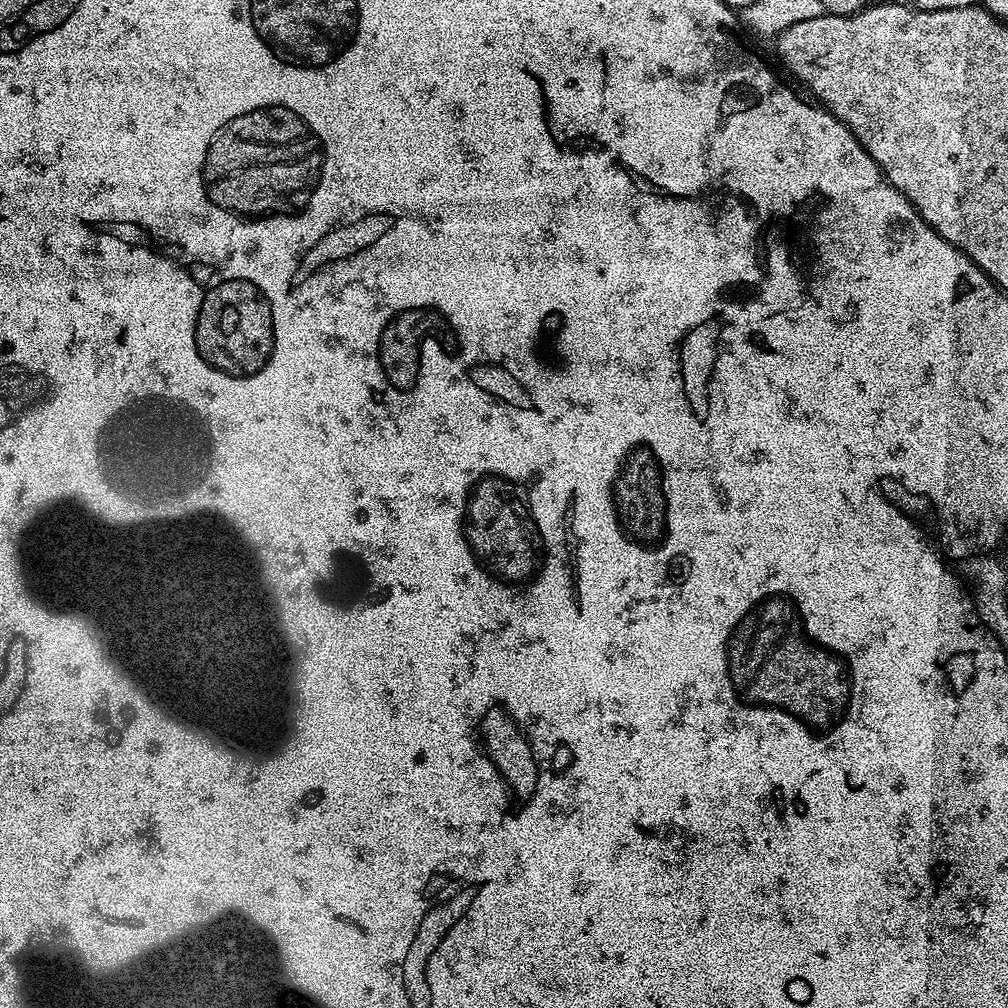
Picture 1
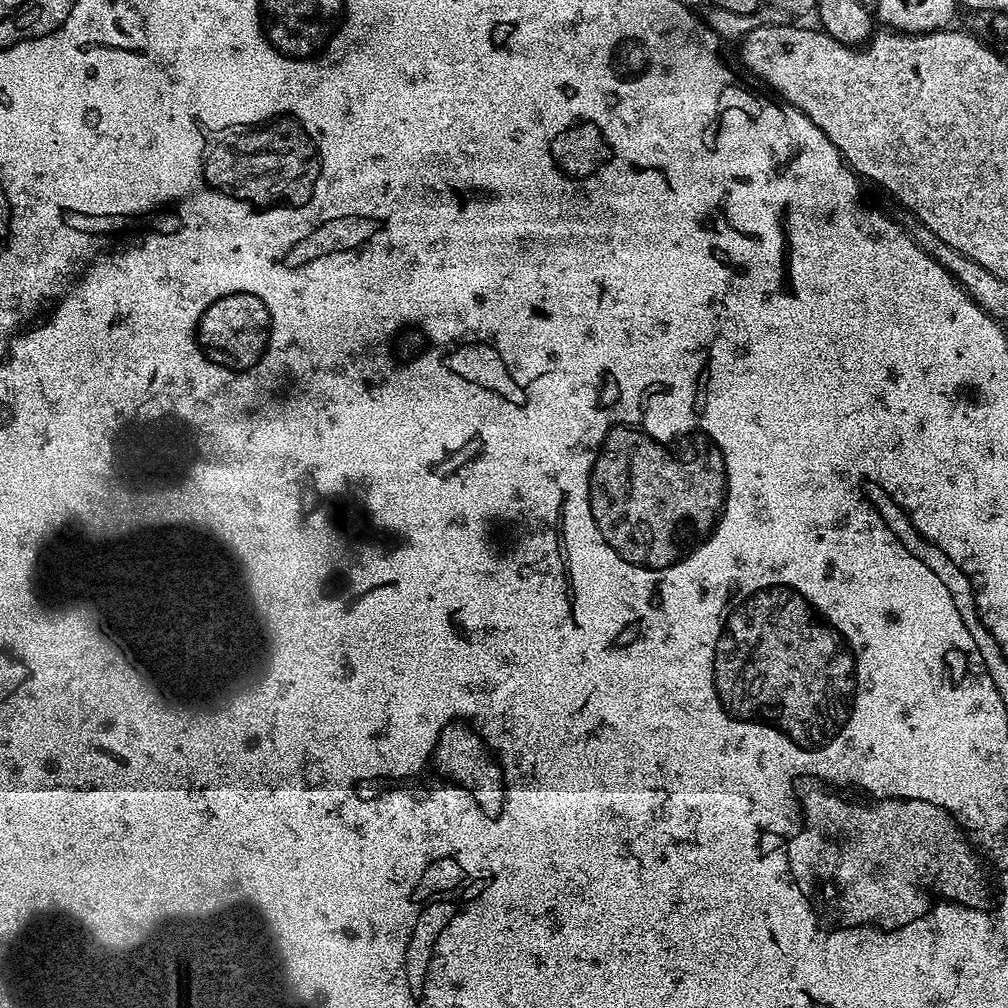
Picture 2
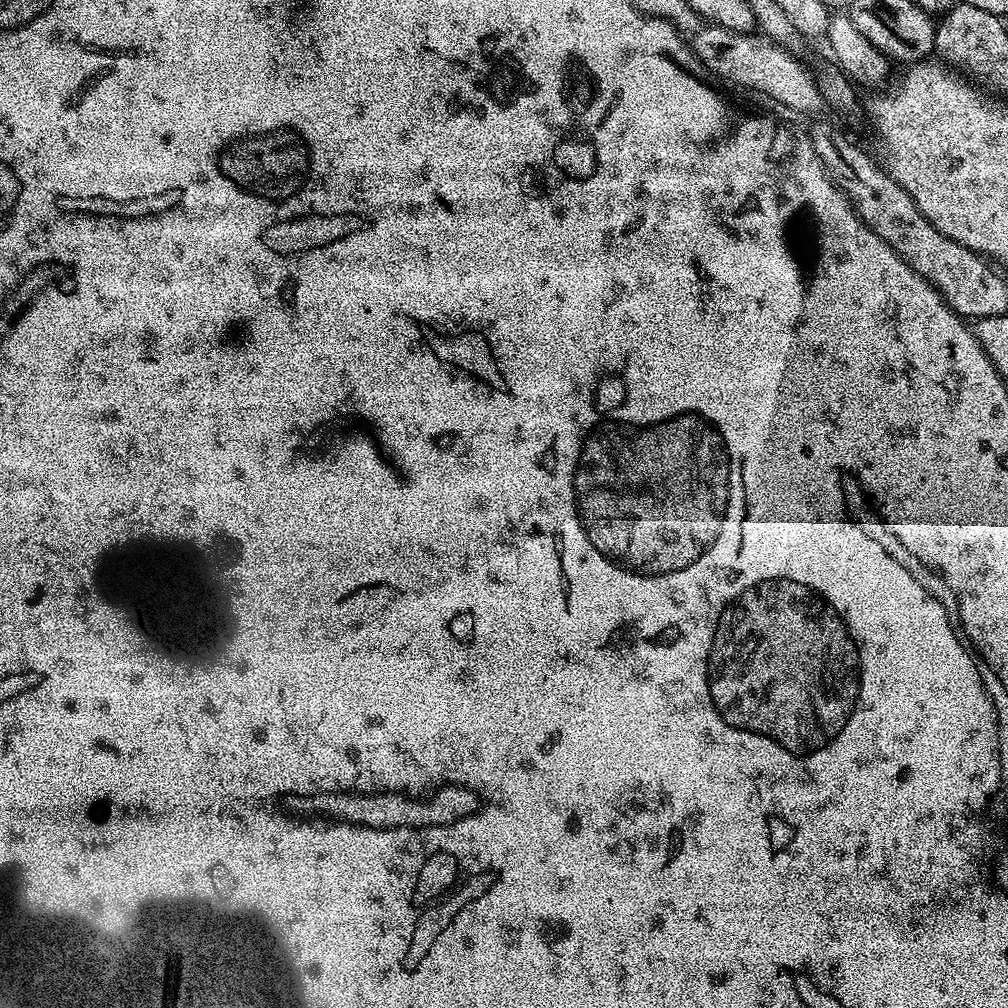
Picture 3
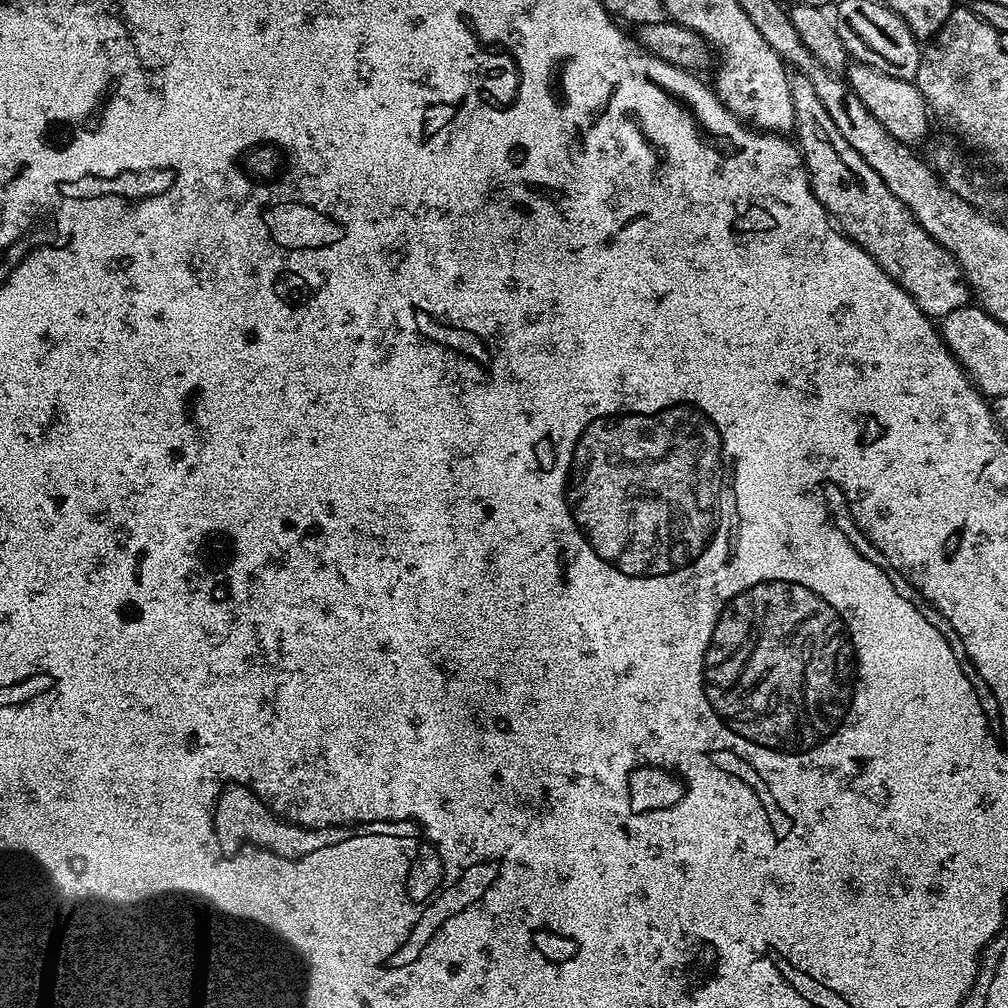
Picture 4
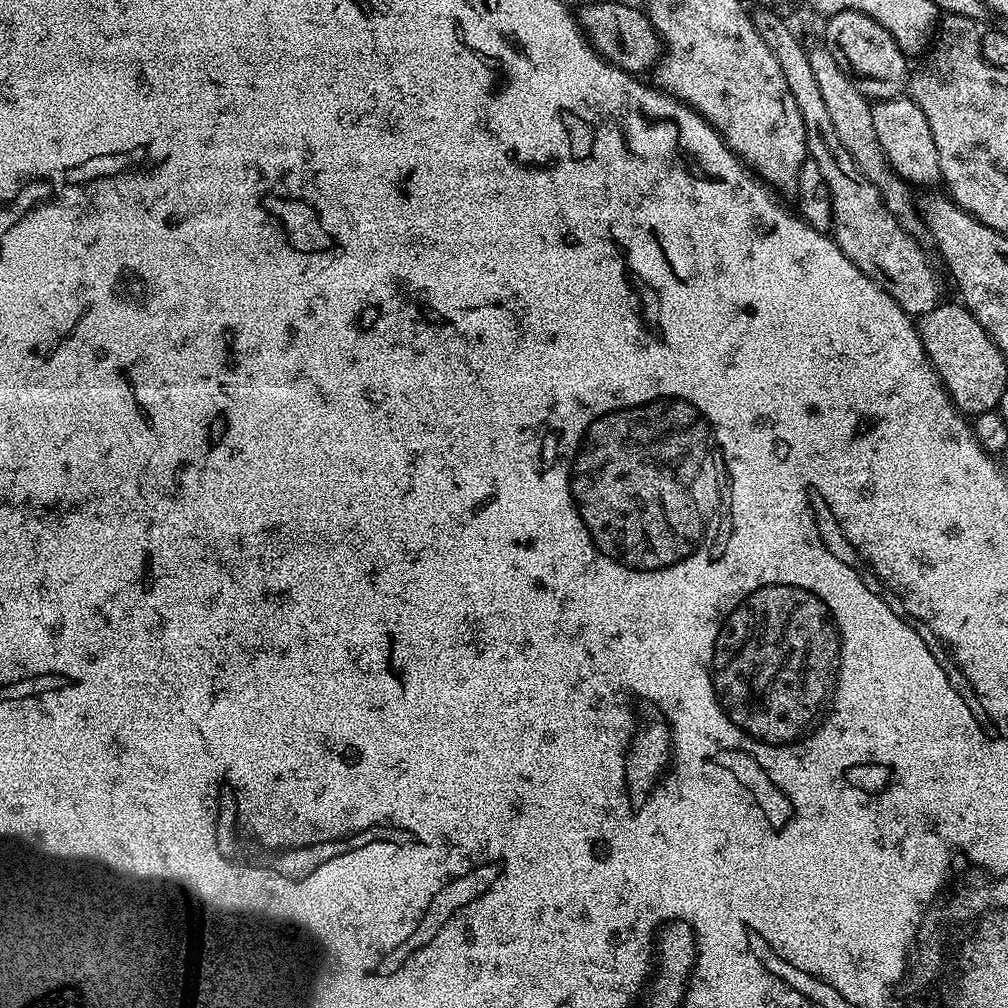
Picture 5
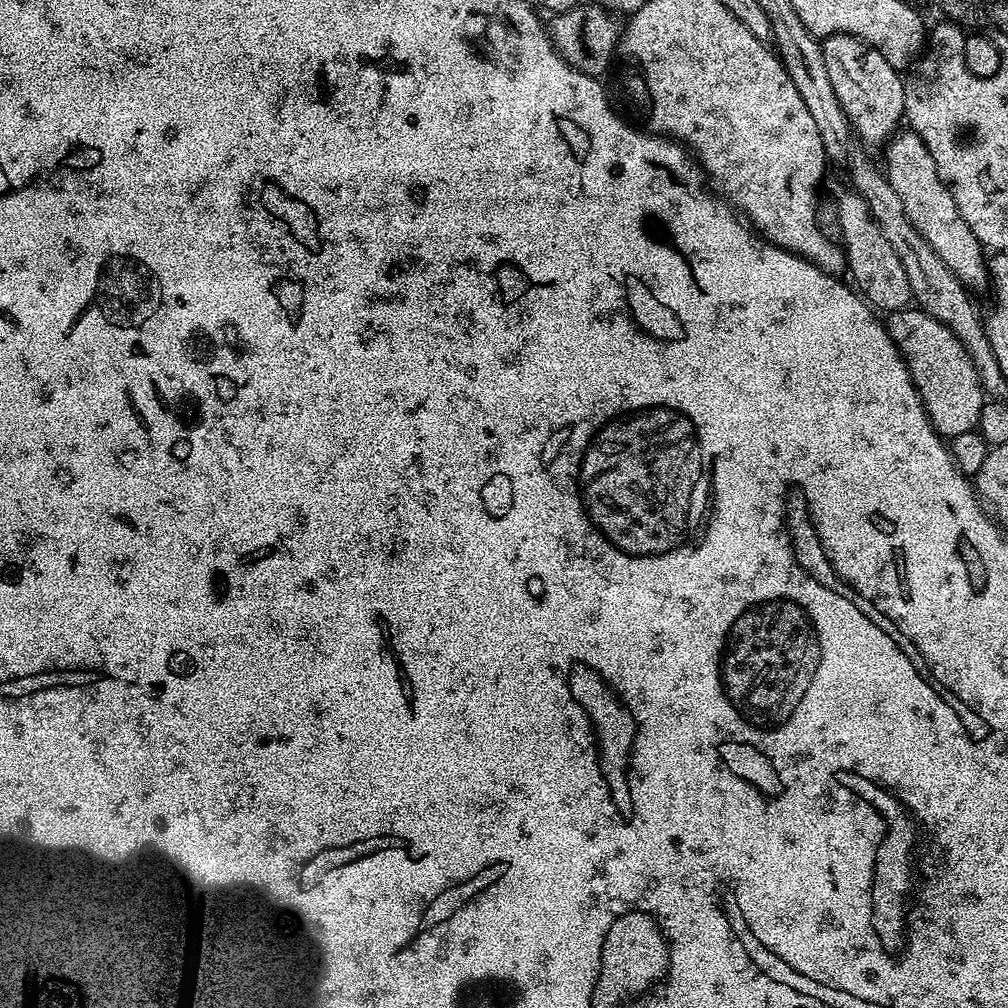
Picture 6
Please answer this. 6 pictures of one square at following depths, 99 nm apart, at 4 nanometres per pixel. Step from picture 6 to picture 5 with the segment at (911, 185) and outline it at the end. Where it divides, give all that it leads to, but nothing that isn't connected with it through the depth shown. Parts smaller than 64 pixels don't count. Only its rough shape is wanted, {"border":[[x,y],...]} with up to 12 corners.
{"border":[[910,98],[874,104],[901,180],[941,183],[930,122]]}

